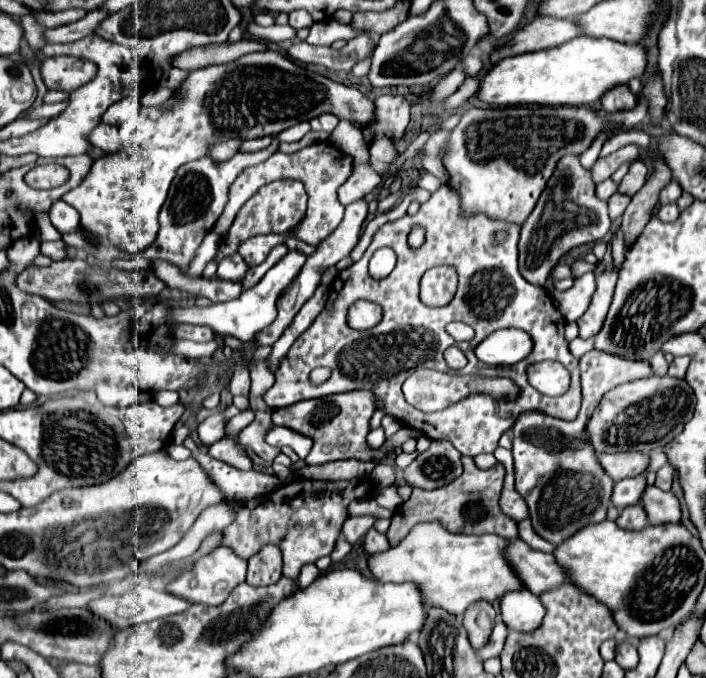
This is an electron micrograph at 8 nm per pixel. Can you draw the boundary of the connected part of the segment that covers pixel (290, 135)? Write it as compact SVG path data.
M303 121L299 125L294 125L293 127L278 133L274 137L279 139L280 142L296 142L299 141L306 133L311 131L311 125L309 121Z

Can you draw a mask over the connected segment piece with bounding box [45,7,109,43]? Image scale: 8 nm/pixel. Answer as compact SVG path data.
M93 9L89 11L83 19L75 21L75 23L69 23L69 25L61 25L61 27L55 27L55 29L47 29L45 31L45 39L47 43L73 43L73 41L79 41L87 35L93 35L97 25L101 25L101 21L107 17L107 9Z

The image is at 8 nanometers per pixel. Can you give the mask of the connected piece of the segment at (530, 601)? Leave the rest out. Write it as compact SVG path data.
M511 591L501 599L501 619L509 629L533 631L545 617L545 605L539 595L523 591Z

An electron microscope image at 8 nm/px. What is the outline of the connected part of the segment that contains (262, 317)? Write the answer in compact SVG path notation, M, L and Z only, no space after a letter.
M289 251L277 265L273 265L265 277L251 289L245 289L237 299L227 301L227 303L215 303L215 305L203 305L203 307L177 307L177 313L173 313L177 317L177 321L181 323L195 323L195 325L209 325L215 333L221 335L233 335L237 339L241 339L243 343L253 341L253 337L257 333L261 333L261 329L265 329L267 325L271 325L277 317L277 309L275 309L275 301L277 297L283 293L283 289L297 277L297 273L301 271L303 263L305 263L305 253L301 251Z

